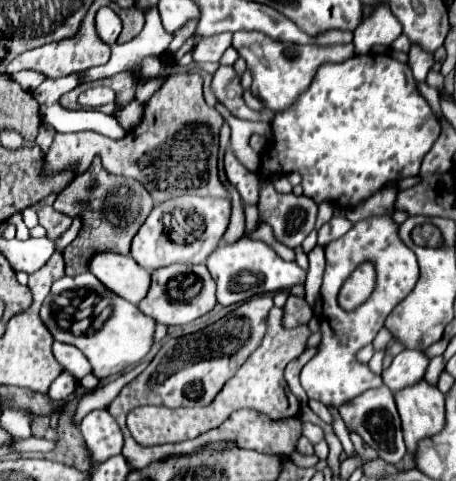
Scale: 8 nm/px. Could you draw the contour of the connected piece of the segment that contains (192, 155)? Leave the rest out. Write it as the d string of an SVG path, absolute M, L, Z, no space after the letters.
M175 72L175 74L169 74L165 78L165 82L161 84L161 88L151 96L151 104L145 106L145 116L143 116L141 124L135 130L131 130L131 144L129 144L129 136L119 138L119 140L111 140L103 134L89 132L89 130L87 132L71 132L71 134L57 132L49 152L45 156L43 172L46 175L51 175L63 172L63 170L74 170L76 175L79 175L91 166L93 156L99 154L103 168L107 172L119 174L125 178L135 178L137 182L141 182L149 190L149 194L153 196L155 202L163 202L169 198L183 196L189 188L205 188L207 176L213 170L213 192L209 188L207 194L215 194L217 198L227 198L227 190L219 182L219 176L217 176L217 148L219 148L221 124L223 124L223 116L215 108L207 106L207 102L203 100L203 78L199 74Z

